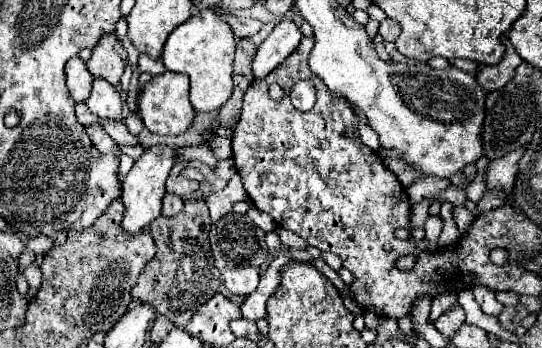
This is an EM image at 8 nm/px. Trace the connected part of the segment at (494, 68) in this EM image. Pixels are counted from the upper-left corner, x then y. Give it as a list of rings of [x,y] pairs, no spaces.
[[[508,33],[502,35],[502,43],[506,47],[506,53],[502,57],[502,61],[498,65],[478,65],[478,83],[486,89],[500,89],[504,87],[504,83],[508,83],[512,79],[512,75],[516,73],[516,67],[522,63],[522,57],[516,53],[516,49],[512,47]]]

